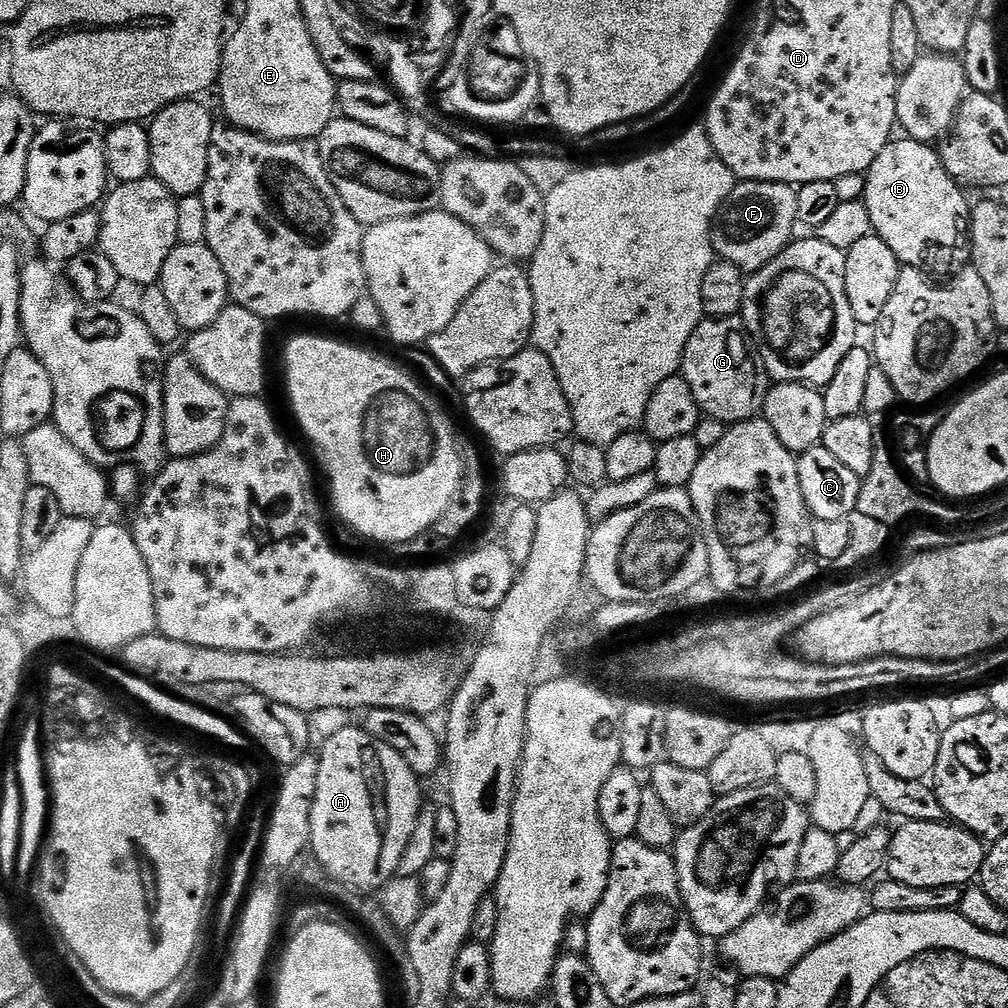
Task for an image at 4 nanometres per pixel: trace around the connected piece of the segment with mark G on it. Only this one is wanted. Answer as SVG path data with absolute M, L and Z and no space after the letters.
M727 316L721 320L701 320L694 334L690 334L690 342L686 342L682 375L704 416L718 418L731 426L761 415L766 388L760 385L762 372L750 347L743 319Z

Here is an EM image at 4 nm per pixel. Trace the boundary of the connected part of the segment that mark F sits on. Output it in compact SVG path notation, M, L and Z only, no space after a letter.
M746 180L737 183L733 192L726 198L726 202L716 212L712 220L712 250L719 259L738 266L741 272L751 274L766 266L794 239L792 231L798 228L796 215L798 202L796 188L791 184L775 184L774 182L758 182Z

